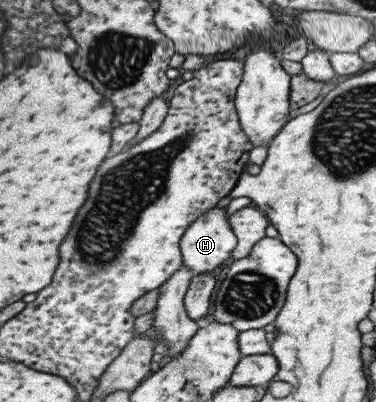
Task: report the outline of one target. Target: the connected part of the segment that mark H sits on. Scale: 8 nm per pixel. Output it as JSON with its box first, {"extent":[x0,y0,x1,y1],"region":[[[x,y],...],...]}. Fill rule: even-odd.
{"extent":[180,207,237,276],"region":[[[213,207],[206,213],[203,213],[196,221],[192,222],[191,227],[180,240],[180,249],[185,265],[194,276],[200,273],[210,273],[219,265],[222,265],[231,257],[231,253],[237,244],[237,237],[231,230],[228,216],[226,216],[226,207]]]}

